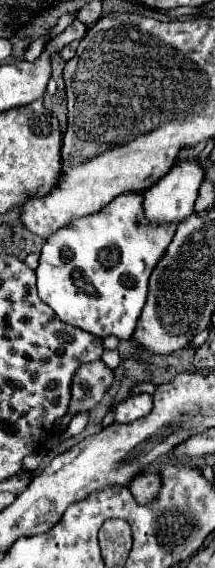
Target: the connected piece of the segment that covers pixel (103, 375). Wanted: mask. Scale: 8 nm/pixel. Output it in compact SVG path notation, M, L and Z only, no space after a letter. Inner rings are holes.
M101 360L79 366L71 380L69 410L63 418L57 420L57 426L65 430L75 414L89 412L95 404L99 404L109 386L113 384L113 380L115 380L113 370L109 370Z

